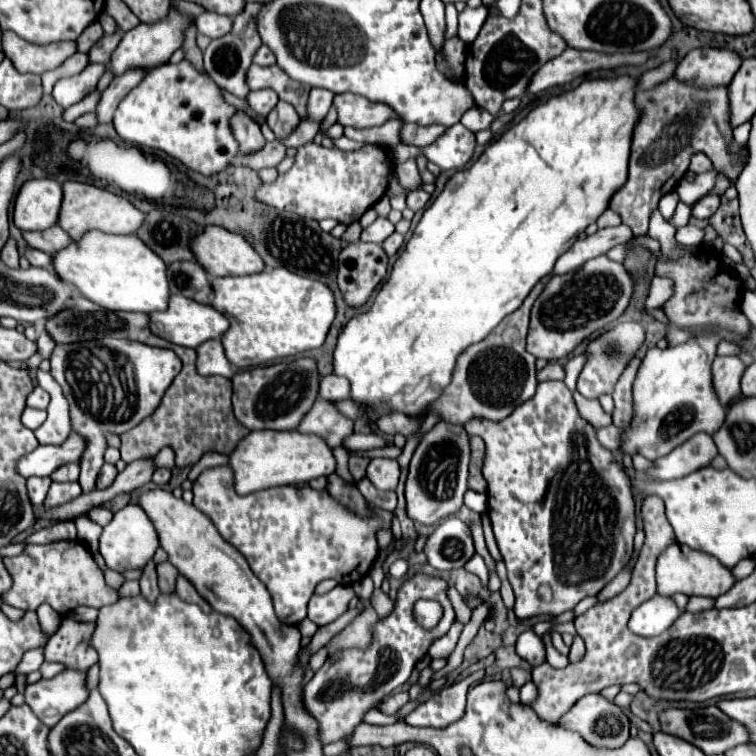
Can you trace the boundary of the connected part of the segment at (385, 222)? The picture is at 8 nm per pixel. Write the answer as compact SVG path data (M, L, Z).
M379 217L361 233L361 239L369 243L383 243L393 231L395 231L393 223L389 223L389 219L385 217Z

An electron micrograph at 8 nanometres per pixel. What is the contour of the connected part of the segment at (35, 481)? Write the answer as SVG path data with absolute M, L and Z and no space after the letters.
M29 477L27 479L27 489L29 489L29 497L33 501L35 507L41 507L47 495L47 489L51 485L51 477Z

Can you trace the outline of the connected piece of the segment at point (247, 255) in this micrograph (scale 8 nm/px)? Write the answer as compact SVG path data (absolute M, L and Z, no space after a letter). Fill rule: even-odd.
M207 225L201 233L197 233L191 239L191 251L195 253L195 259L199 261L199 265L203 265L203 269L207 269L209 277L227 277L227 275L253 275L263 271L263 259L259 257L259 253L255 253L255 249L251 249L251 245L237 233L231 233L223 227L213 227Z

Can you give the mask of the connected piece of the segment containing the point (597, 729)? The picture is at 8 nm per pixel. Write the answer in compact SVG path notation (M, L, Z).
M601 693L581 697L559 725L577 731L595 747L621 747L629 739L629 717L619 705L605 699Z

